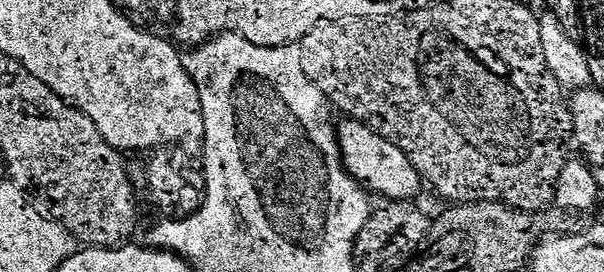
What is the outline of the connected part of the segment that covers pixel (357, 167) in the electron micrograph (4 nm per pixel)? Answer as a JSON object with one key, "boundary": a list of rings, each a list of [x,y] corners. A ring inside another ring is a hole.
{"boundary":[[[349,117],[337,124],[338,147],[342,150],[342,164],[352,178],[358,180],[367,192],[375,196],[387,195],[390,201],[410,201],[413,195],[423,190],[424,180],[412,165],[412,161],[392,141],[388,141],[378,131],[373,131],[367,123]]]}

